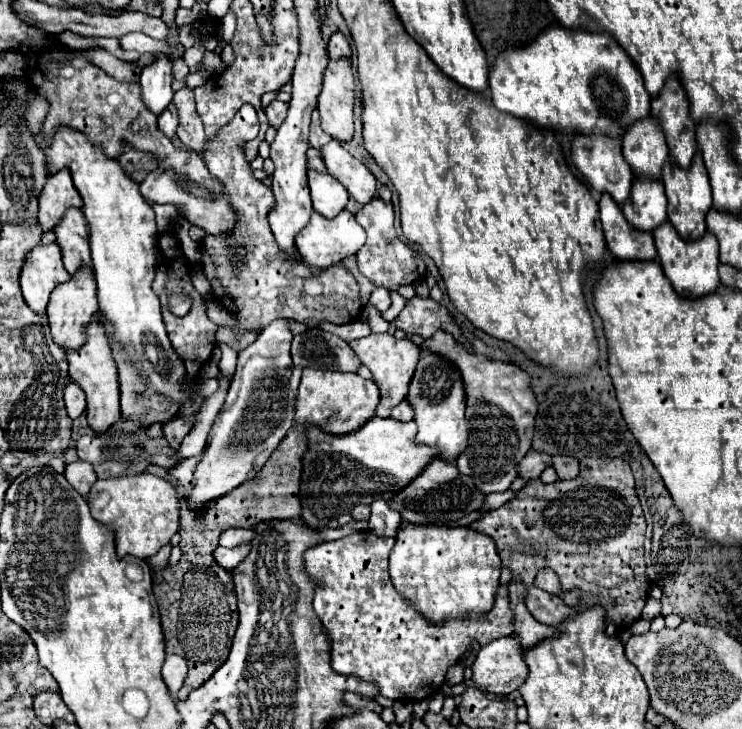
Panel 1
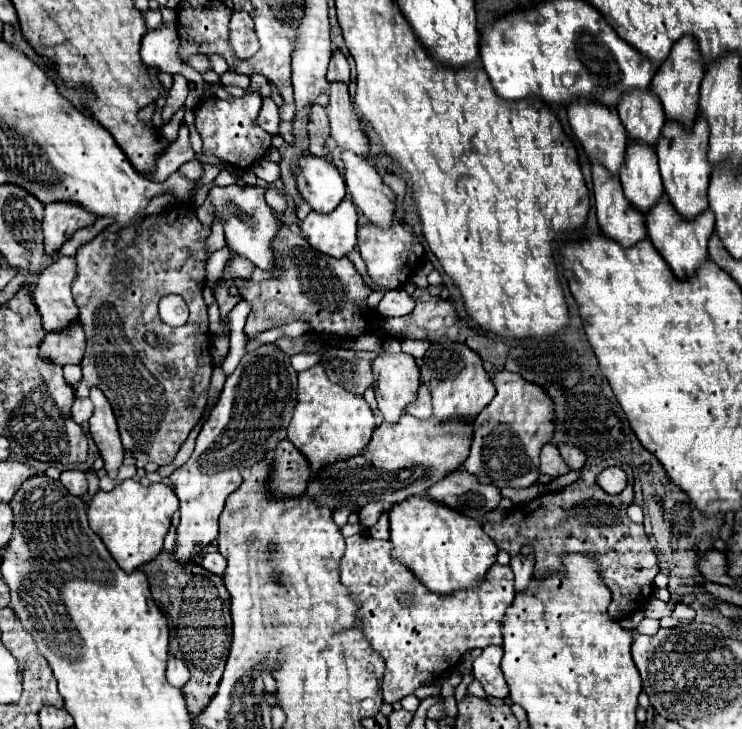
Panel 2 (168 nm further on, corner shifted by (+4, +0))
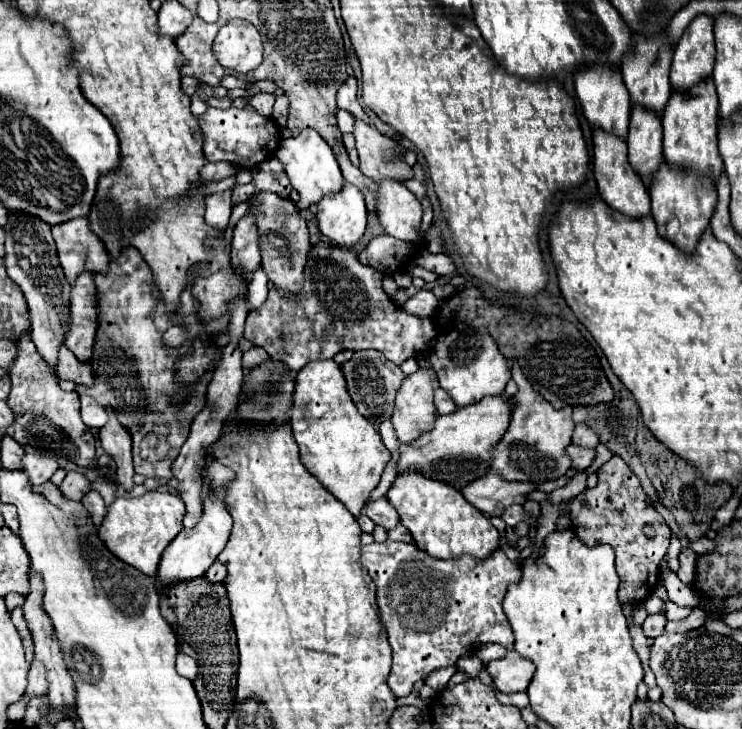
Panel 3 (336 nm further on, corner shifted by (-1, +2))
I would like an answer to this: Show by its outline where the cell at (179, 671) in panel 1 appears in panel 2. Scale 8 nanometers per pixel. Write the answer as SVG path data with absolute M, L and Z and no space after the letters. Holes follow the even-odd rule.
M170 657L168 659L168 671L166 671L166 677L168 681L174 685L174 687L184 687L186 681L190 679L190 673L188 673L188 667L182 659L176 659L176 657Z

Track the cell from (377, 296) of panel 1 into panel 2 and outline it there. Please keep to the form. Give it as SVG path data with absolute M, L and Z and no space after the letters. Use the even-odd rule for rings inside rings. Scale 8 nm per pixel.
M394 289L384 293L384 299L378 305L382 317L402 317L414 311L414 299L404 289Z

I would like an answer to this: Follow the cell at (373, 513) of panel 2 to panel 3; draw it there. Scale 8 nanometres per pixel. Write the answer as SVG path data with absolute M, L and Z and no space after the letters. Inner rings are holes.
M381 497L377 501L371 501L365 507L365 515L375 523L381 525L385 529L393 529L399 523L399 515L397 511L391 507L391 503L387 501L387 497Z

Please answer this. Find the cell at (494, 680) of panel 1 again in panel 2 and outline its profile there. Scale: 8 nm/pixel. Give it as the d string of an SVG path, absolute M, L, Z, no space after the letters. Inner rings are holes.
M490 645L474 661L474 677L482 683L488 697L500 697L500 699L508 697L508 685L500 669L502 653L504 653L502 647Z

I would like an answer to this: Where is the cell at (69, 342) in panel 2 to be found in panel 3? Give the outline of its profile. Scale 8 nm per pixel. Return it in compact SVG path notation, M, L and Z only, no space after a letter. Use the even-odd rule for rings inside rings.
M61 345L57 355L57 377L71 379L77 385L91 387L91 363L79 361L65 345Z

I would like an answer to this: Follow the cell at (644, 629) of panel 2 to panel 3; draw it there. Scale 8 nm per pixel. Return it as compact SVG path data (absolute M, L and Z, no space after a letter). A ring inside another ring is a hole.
M657 613L657 615L647 615L647 619L643 621L643 631L645 631L645 635L647 635L649 639L651 639L651 637L657 637L657 635L663 633L665 623L667 623L667 619L665 619L665 615L661 615L661 613Z

